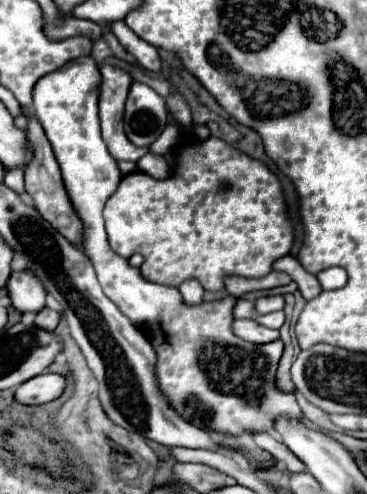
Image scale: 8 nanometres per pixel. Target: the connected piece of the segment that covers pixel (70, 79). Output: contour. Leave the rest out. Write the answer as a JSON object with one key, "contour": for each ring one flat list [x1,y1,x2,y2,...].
{"contour":[[80,56,34,84,32,106,60,164,70,202,82,220,84,234,80,248,90,258,106,296,150,340,158,356,156,380,160,392,184,420,196,422,194,426,202,430,230,436,272,432,278,416,302,416,302,420,308,420,294,392,284,392,276,384,276,368,284,352,284,342,274,340,264,346,250,344,234,336,230,328,232,306,242,294,284,286,292,282,288,274,270,272,262,278,234,276,232,294,228,292,224,300,188,306,180,298,178,288,144,280,138,268,130,266,126,258,118,256,108,246,102,210,112,192,116,192,122,174,100,136,98,84,100,72,94,58]]}

